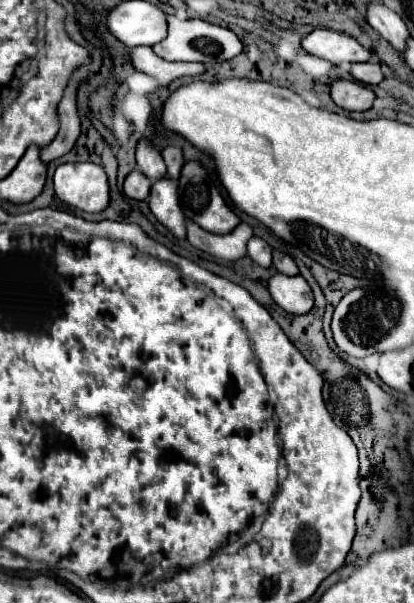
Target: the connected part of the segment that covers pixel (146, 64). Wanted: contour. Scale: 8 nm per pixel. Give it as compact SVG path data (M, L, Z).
M134 47L132 49L132 65L158 79L160 85L170 85L178 77L194 77L194 75L204 75L206 65L202 63L172 63L162 57L158 57L152 47Z

